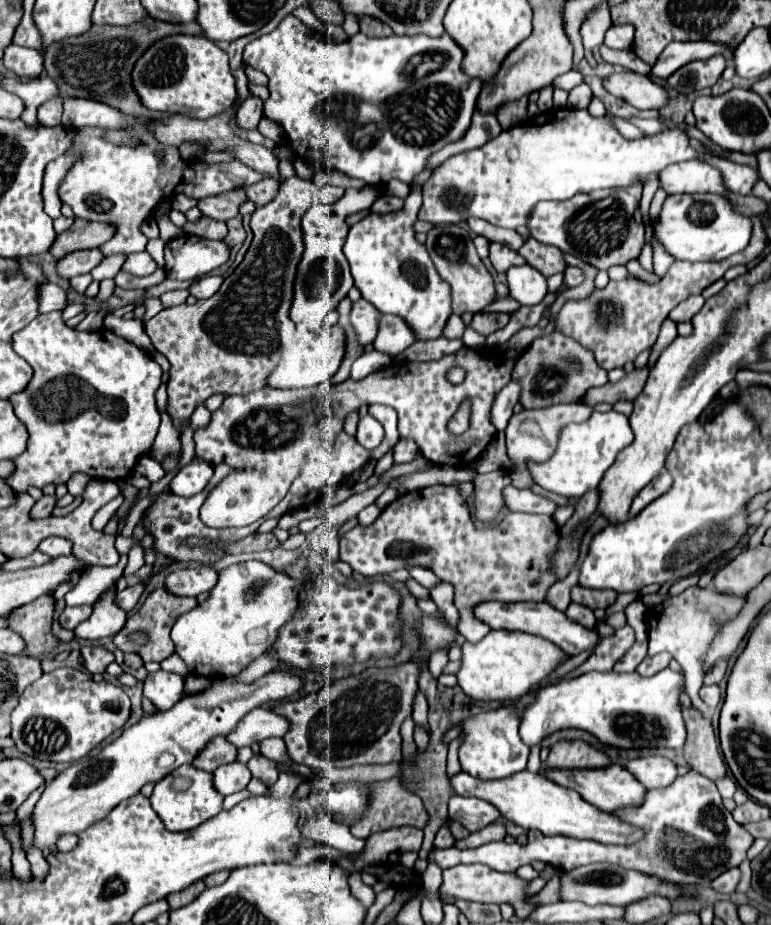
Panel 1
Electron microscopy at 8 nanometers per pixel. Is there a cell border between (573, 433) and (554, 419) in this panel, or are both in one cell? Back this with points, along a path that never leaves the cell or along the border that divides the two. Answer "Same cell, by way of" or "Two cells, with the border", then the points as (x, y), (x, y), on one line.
Two cells, with the border (535, 483), (529, 469), (529, 463), (542, 463), (549, 460), (558, 447), (560, 432), (568, 424), (587, 420), (595, 410)

